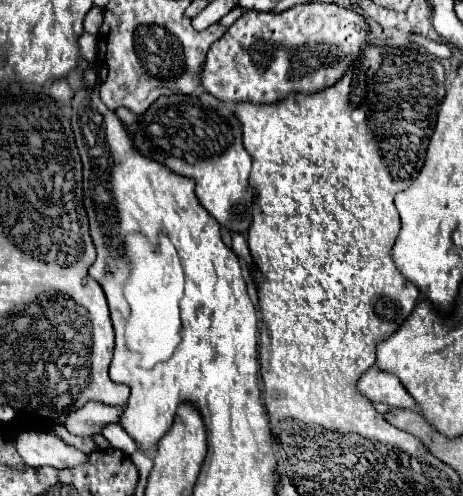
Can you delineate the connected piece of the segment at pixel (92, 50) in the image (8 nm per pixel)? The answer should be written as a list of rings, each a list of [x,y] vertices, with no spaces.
[[[83,32],[83,36],[79,38],[79,50],[81,50],[81,56],[85,60],[95,60],[95,54],[97,54],[97,38],[95,36],[89,36],[87,32]]]

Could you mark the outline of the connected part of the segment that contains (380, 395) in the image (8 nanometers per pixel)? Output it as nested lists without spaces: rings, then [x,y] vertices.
[[[377,366],[369,368],[361,380],[357,382],[357,388],[361,394],[365,394],[371,402],[385,402],[391,404],[393,408],[409,408],[417,410],[417,402],[409,396],[401,380],[397,376],[391,376]]]

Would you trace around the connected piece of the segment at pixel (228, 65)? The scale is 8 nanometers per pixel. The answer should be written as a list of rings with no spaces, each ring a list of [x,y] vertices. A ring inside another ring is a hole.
[[[297,4],[281,14],[245,12],[209,48],[201,82],[223,102],[273,104],[297,92],[315,94],[333,86],[361,58],[367,32],[369,24],[359,12],[337,4]]]

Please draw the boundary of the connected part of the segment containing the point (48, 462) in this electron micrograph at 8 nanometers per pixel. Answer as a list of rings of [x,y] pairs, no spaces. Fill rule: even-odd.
[[[21,432],[15,436],[15,448],[25,464],[31,468],[73,468],[89,460],[89,454],[73,448],[51,432]]]

